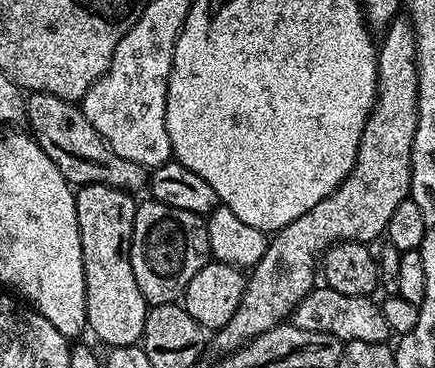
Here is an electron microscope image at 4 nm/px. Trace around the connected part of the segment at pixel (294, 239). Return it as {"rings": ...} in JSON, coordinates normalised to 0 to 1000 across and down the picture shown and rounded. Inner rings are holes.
{"rings":[[[917,43],[897,63],[892,79],[876,95],[874,122],[869,125],[869,264],[860,269],[860,296],[841,321],[837,337],[837,359],[828,370],[828,402],[823,405],[823,432],[809,457],[809,467],[795,481],[784,500],[770,511],[759,530],[745,543],[736,543],[736,554],[726,554],[726,565],[717,565],[708,576],[699,576],[699,587],[690,587],[680,598],[671,598],[671,609],[662,609],[648,625],[637,628],[614,655],[607,696],[572,736],[566,758],[566,791],[552,815],[552,837],[543,837],[543,859],[533,859],[533,870],[524,870],[524,880],[515,880],[501,897],[490,899],[487,940],[508,957],[526,957],[547,951],[566,932],[577,929],[589,913],[598,913],[607,902],[616,902],[625,891],[651,883],[674,856],[676,840],[690,826],[690,815],[699,815],[699,804],[708,804],[713,788],[724,785],[722,745],[726,755],[726,707],[738,704],[761,668],[770,668],[777,658],[837,658],[857,660],[857,647],[876,649],[887,630],[892,598],[901,598],[901,576],[910,576],[910,563],[922,549],[943,535],[943,492],[947,489],[947,467],[943,465],[943,427],[947,424],[947,380],[956,370],[956,348],[961,345],[961,144],[956,141],[956,109],[952,106],[952,84],[931,46]]]}

